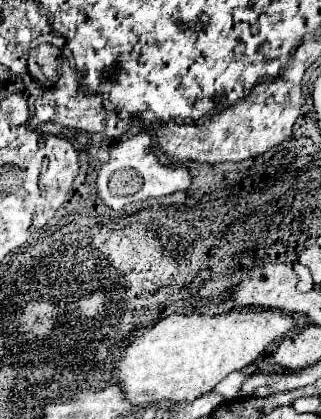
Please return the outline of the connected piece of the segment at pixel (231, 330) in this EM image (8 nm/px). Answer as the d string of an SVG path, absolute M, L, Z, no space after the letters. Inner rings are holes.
M242 307L228 313L220 313L220 315L172 313L160 319L154 327L146 329L140 337L132 339L132 343L124 349L122 359L116 363L116 369L120 373L120 387L124 389L126 397L130 397L132 403L148 403L148 401L160 401L160 399L170 399L176 403L194 401L200 395L212 391L214 385L226 375L230 375L232 371L240 371L246 365L254 363L258 357L266 353L266 349L274 341L296 331L296 327L298 323L292 319L292 315L276 311L276 309L262 309L262 307L252 307L252 309Z

